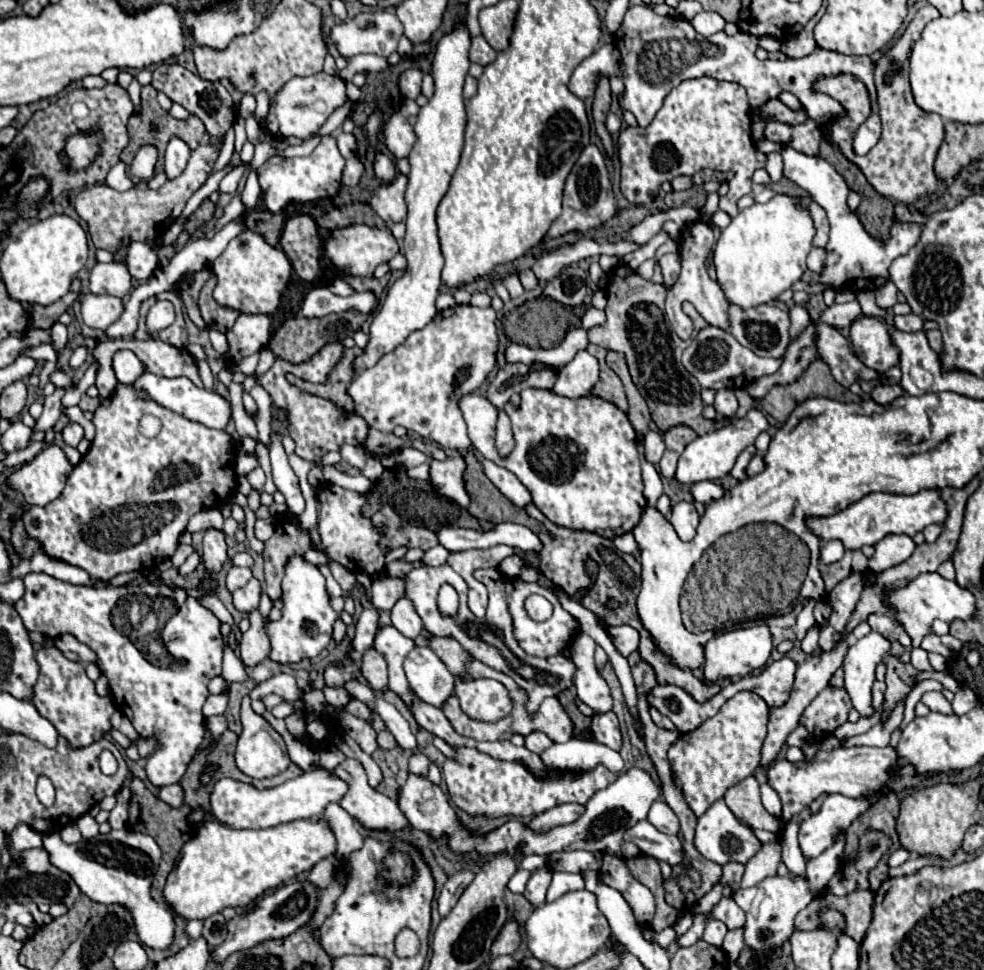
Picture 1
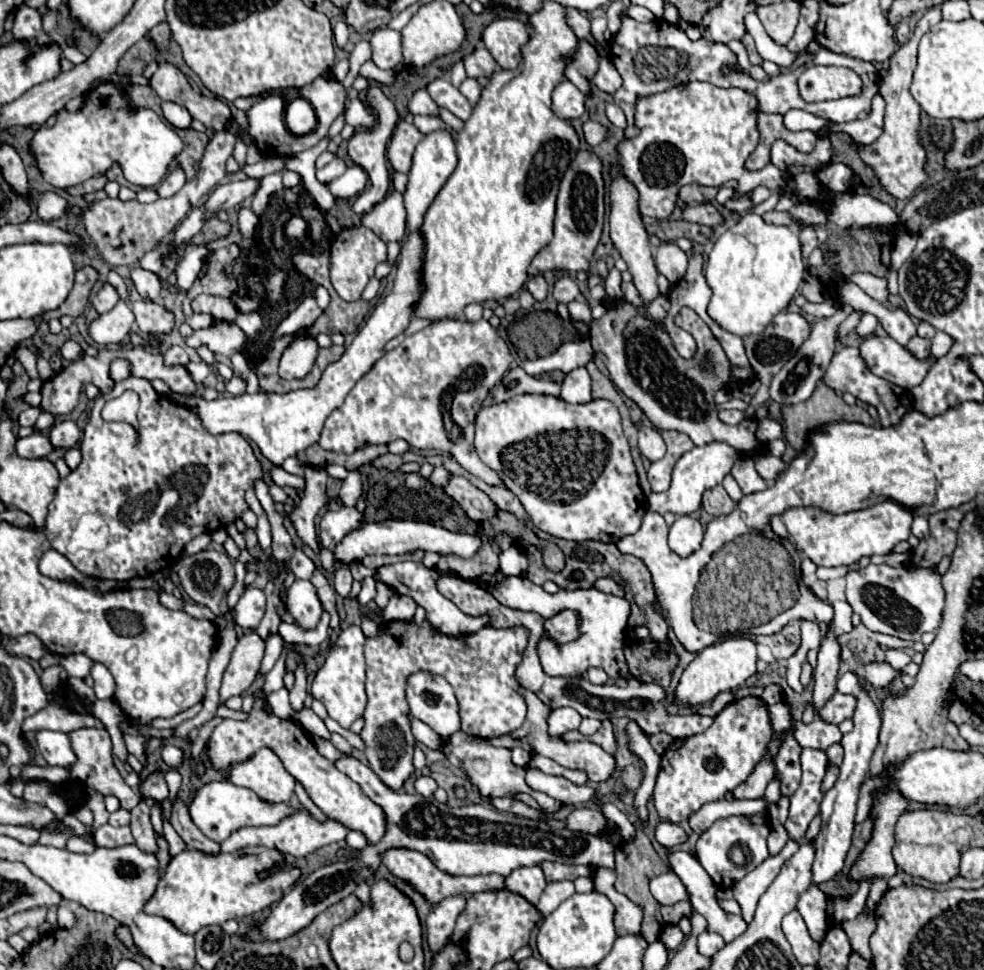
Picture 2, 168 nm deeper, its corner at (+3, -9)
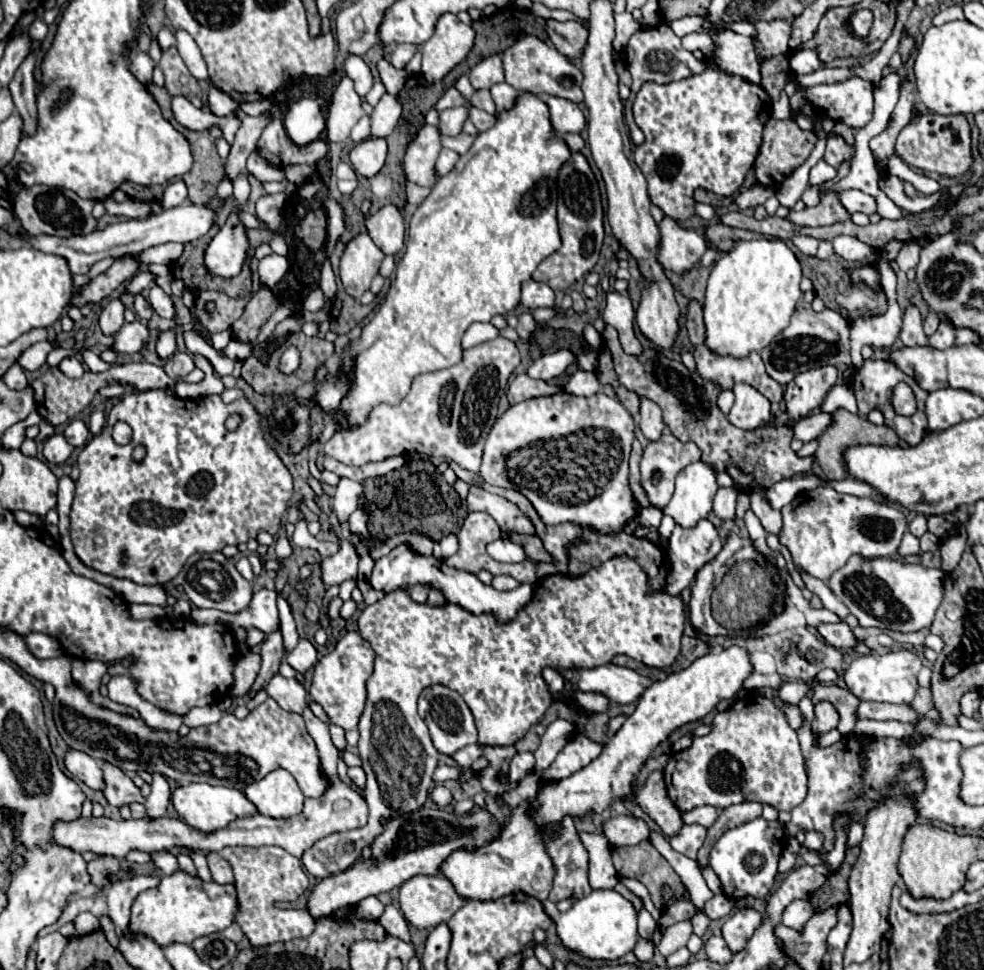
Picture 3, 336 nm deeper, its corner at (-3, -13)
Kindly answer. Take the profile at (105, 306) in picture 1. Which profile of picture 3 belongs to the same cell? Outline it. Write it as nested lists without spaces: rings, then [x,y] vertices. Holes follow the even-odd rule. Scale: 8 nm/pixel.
[[[133,321],[133,323],[125,323],[115,335],[113,335],[113,349],[119,353],[137,353],[141,351],[141,347],[149,341],[151,333],[147,329],[147,325],[143,325],[141,321]]]

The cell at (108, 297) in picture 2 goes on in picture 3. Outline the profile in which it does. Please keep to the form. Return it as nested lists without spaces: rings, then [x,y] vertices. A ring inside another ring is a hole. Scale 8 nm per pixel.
[[[111,299],[111,301],[103,307],[103,313],[101,313],[101,317],[99,317],[99,323],[101,323],[101,331],[103,331],[105,335],[113,335],[113,333],[125,323],[123,311],[125,311],[125,307],[123,307],[123,303],[121,303],[119,299]]]

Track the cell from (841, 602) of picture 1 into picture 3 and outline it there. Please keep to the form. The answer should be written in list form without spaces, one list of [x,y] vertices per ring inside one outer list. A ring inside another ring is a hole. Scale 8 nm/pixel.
[[[823,701],[815,705],[815,719],[813,719],[813,731],[815,733],[825,733],[829,729],[835,729],[839,723],[839,713],[833,703]]]

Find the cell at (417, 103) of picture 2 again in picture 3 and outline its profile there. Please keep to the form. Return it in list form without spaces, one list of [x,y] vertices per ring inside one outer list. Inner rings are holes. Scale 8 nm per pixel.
[[[455,107],[455,109],[445,109],[439,113],[439,131],[445,135],[461,133],[463,121],[467,119],[467,109],[465,107]]]

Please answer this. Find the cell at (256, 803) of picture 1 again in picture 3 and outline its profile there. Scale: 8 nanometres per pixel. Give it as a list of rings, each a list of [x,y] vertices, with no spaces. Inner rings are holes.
[[[191,783],[185,787],[177,787],[171,795],[171,803],[175,805],[181,819],[201,833],[215,833],[219,829],[225,829],[235,819],[245,819],[259,813],[257,807],[241,791],[229,787],[213,787],[209,783]]]

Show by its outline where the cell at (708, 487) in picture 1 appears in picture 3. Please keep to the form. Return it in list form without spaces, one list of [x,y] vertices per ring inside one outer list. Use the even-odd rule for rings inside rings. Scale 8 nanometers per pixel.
[[[721,487],[717,491],[717,495],[715,495],[715,501],[713,501],[713,513],[719,519],[731,519],[737,525],[741,525],[743,521],[735,515],[735,507],[737,507],[737,491],[735,489]]]

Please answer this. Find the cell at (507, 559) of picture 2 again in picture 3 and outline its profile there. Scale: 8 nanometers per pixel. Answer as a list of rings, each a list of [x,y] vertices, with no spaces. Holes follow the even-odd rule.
[[[497,539],[487,547],[487,551],[495,561],[501,561],[501,563],[521,563],[527,559],[523,547],[509,539]]]

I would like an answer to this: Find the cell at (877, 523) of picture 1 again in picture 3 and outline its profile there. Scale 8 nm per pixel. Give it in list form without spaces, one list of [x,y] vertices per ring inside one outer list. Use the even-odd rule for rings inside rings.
[[[819,487],[813,491],[805,491],[799,497],[795,497],[789,505],[781,509],[783,513],[783,531],[779,541],[791,551],[793,563],[801,565],[807,573],[811,573],[817,579],[827,581],[837,569],[841,569],[851,555],[861,555],[867,561],[877,559],[877,557],[891,557],[897,553],[899,543],[903,539],[903,533],[907,531],[907,519],[905,515],[895,509],[893,505],[883,505],[875,499],[861,499],[853,495],[843,495],[837,493],[829,487]]]

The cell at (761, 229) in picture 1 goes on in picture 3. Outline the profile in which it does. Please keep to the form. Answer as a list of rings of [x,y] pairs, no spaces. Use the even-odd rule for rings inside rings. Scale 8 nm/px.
[[[781,239],[735,241],[733,249],[715,261],[707,281],[703,313],[709,349],[733,357],[747,357],[751,351],[759,353],[789,325],[801,297],[801,277],[795,253]]]

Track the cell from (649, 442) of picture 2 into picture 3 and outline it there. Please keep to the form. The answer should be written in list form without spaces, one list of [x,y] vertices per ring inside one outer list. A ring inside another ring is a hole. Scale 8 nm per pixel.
[[[641,401],[641,411],[639,411],[639,427],[647,441],[655,443],[663,435],[663,421],[661,421],[661,409],[653,405],[653,401]]]

